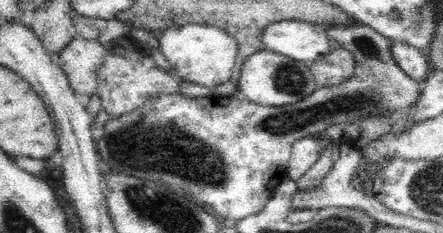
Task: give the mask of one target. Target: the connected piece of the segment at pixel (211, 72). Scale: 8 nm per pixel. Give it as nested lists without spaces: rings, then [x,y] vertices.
[[[187,23],[181,29],[169,27],[158,41],[158,50],[169,61],[173,73],[180,75],[188,82],[212,89],[232,77],[238,45],[231,35],[218,27],[205,24],[195,25],[195,23]]]

